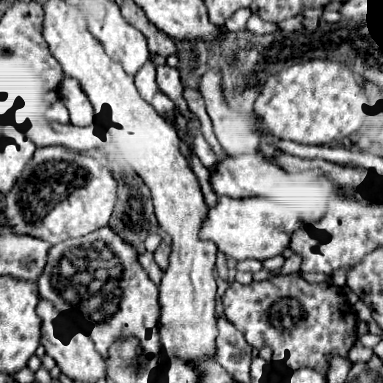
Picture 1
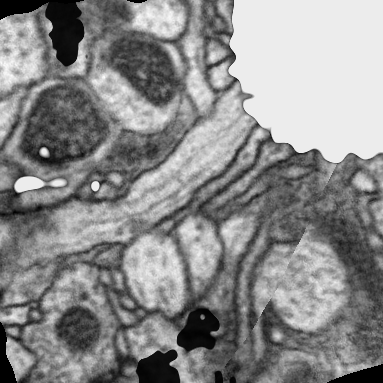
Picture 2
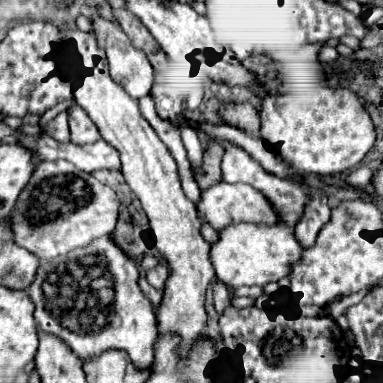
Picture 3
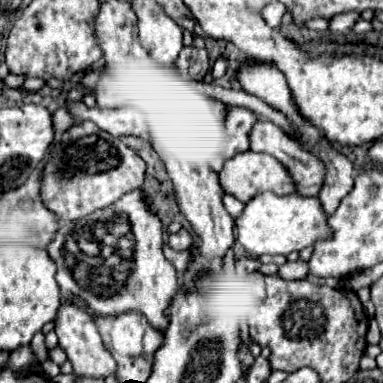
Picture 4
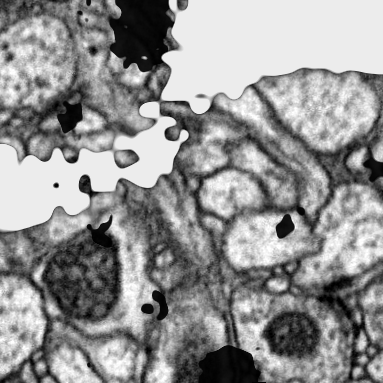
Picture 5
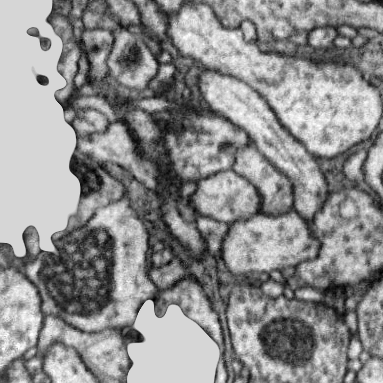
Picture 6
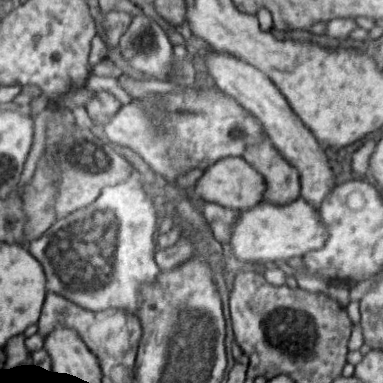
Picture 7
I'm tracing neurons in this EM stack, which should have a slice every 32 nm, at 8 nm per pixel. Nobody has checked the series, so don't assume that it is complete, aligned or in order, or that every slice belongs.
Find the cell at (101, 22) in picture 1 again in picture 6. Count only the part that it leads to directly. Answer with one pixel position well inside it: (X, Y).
(132, 63)

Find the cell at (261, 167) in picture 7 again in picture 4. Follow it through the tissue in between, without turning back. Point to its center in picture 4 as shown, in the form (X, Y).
(267, 138)

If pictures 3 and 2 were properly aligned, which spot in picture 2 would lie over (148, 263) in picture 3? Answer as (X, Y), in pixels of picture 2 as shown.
(116, 179)

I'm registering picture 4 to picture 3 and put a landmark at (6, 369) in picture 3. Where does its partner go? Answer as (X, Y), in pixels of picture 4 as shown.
(24, 329)

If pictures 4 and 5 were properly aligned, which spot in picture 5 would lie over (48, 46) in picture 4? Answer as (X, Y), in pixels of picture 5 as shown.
(19, 75)

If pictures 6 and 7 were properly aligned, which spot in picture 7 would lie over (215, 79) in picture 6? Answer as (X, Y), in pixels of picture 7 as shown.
(228, 65)

